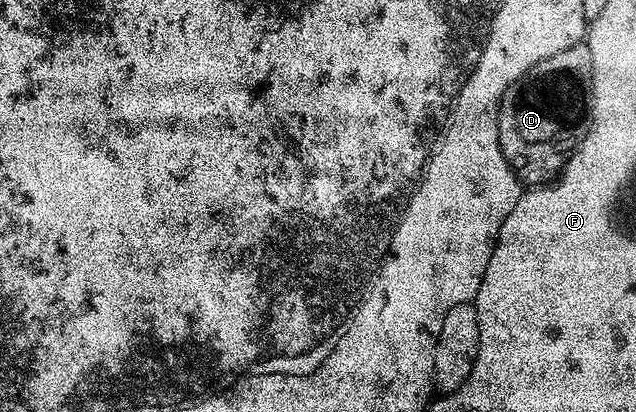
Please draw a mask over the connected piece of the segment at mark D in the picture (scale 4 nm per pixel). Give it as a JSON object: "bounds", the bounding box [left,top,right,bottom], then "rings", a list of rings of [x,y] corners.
{"bounds":[499,43,591,187],"rings":[[[586,43],[537,62],[505,91],[499,104],[499,142],[515,176],[527,187],[558,178],[591,126],[591,52]]]}

